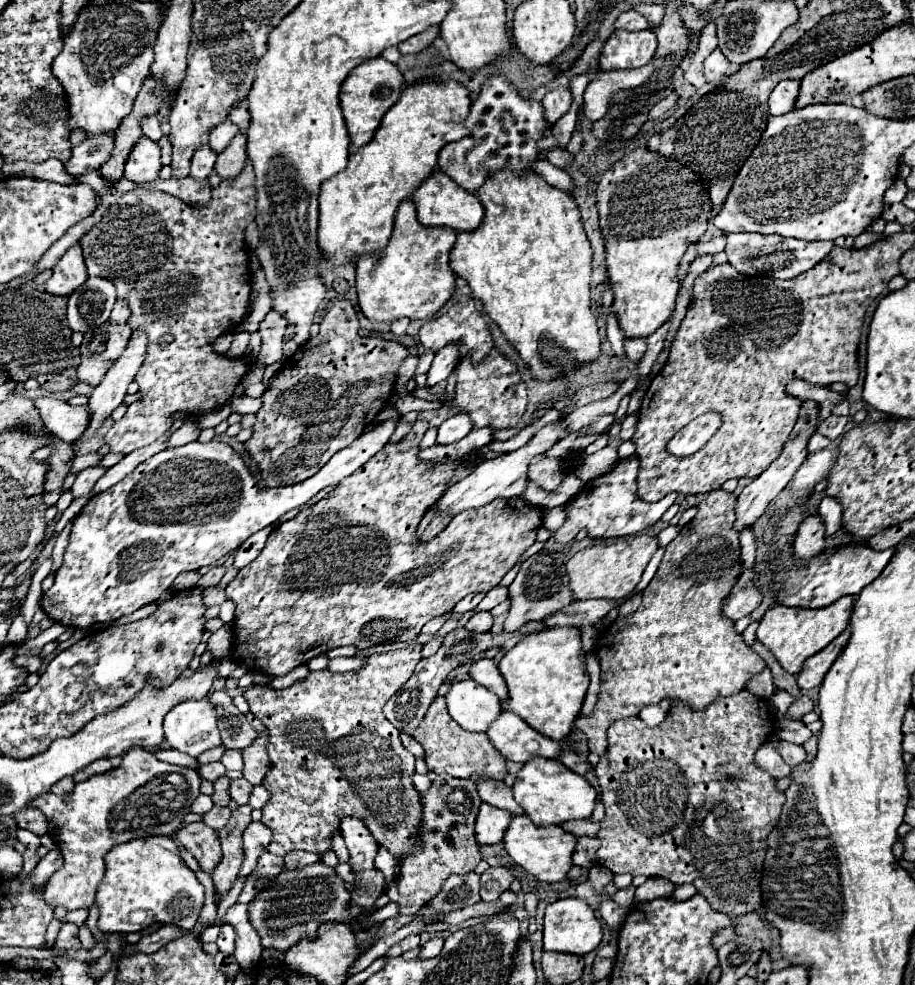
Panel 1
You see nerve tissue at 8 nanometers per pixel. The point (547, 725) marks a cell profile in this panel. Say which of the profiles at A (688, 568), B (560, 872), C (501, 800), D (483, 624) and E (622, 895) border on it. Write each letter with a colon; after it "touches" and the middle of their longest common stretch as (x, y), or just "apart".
A: touches (575, 719)
B: apart
C: apart
D: apart
E: apart

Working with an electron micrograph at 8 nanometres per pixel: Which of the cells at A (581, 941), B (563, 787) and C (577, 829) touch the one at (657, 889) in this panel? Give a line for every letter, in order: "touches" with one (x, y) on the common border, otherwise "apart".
A: apart
B: apart
C: apart

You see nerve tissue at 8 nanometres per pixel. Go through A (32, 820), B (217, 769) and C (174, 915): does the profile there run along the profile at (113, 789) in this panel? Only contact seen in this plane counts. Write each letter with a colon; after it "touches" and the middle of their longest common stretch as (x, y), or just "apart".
A: touches (43, 816)
B: touches (199, 776)
C: touches (118, 844)

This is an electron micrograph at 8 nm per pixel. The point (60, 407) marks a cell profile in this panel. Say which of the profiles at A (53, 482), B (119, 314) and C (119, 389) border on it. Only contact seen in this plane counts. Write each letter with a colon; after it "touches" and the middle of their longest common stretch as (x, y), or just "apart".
A: touches (63, 440)
B: apart
C: touches (88, 426)

